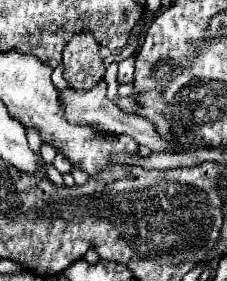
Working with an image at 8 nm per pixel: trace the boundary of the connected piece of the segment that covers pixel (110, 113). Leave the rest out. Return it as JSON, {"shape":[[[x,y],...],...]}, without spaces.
{"shape":[[[100,82],[100,86],[92,88],[88,94],[80,94],[72,88],[66,88],[66,90],[60,92],[60,104],[62,104],[66,120],[70,124],[92,126],[96,130],[104,130],[104,132],[110,132],[110,134],[126,134],[132,140],[136,140],[138,146],[148,148],[150,152],[172,152],[174,150],[174,146],[170,142],[164,142],[162,138],[156,138],[156,130],[152,130],[152,126],[148,126],[148,122],[144,122],[144,118],[118,110],[116,104],[106,98],[106,82]]]}

